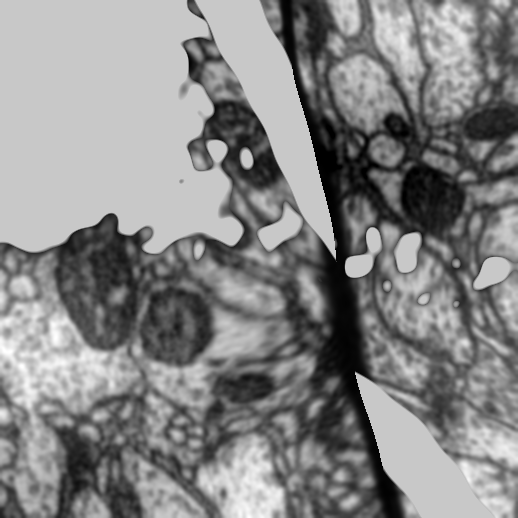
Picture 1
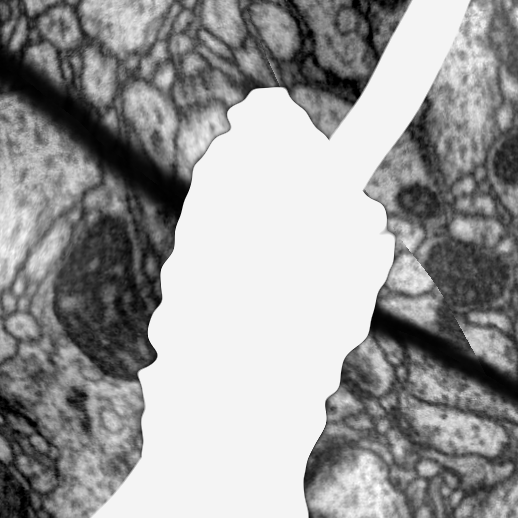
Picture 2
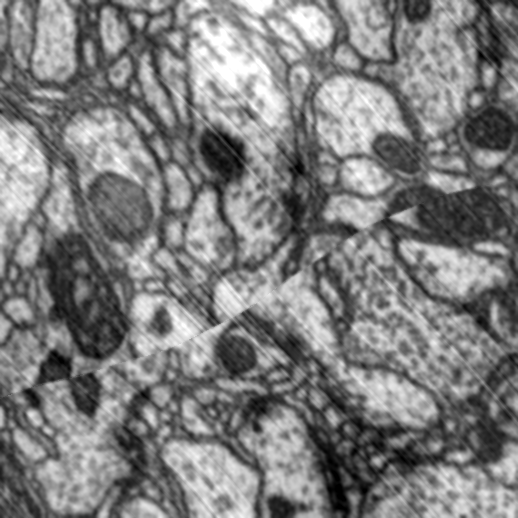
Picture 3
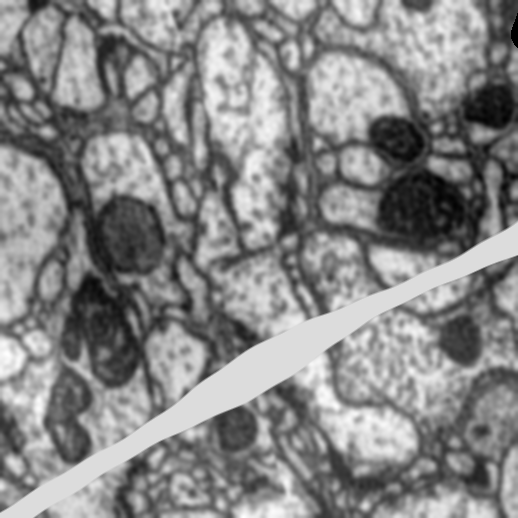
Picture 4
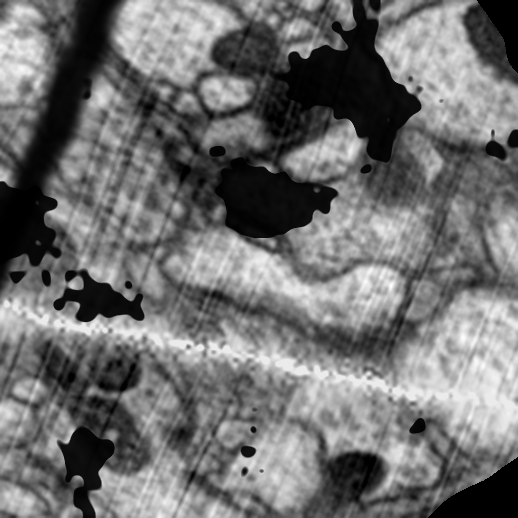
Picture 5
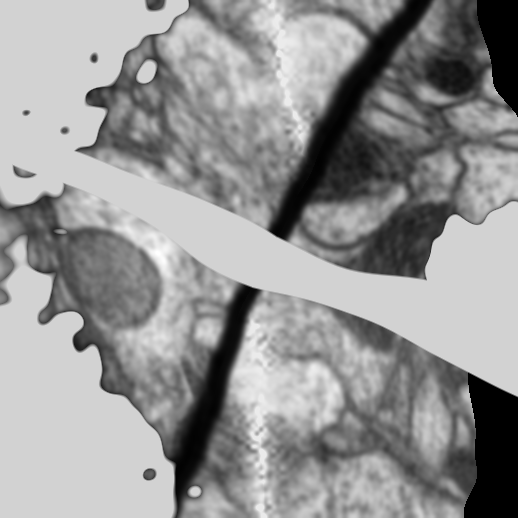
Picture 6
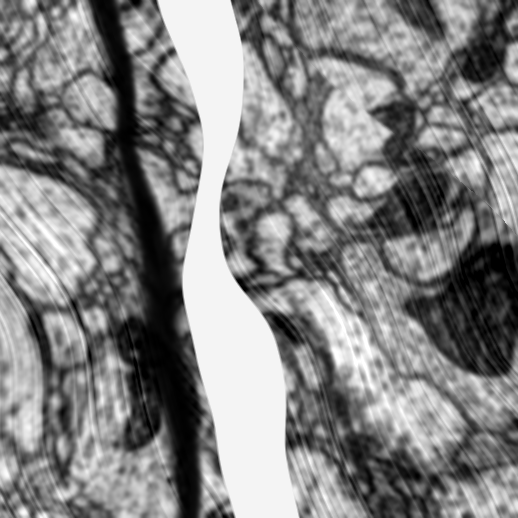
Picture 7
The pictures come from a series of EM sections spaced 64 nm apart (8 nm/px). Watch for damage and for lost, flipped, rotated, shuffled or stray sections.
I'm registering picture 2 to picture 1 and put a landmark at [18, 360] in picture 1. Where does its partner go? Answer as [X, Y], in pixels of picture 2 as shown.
[39, 393]

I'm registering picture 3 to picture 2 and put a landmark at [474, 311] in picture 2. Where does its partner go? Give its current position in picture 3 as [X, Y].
[480, 242]

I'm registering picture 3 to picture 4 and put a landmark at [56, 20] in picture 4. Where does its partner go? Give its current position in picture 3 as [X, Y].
[33, 2]

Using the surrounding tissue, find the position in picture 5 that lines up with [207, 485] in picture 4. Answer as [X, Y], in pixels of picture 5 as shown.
[248, 414]

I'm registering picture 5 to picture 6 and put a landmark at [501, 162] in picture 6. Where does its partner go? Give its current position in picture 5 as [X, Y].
[404, 38]

